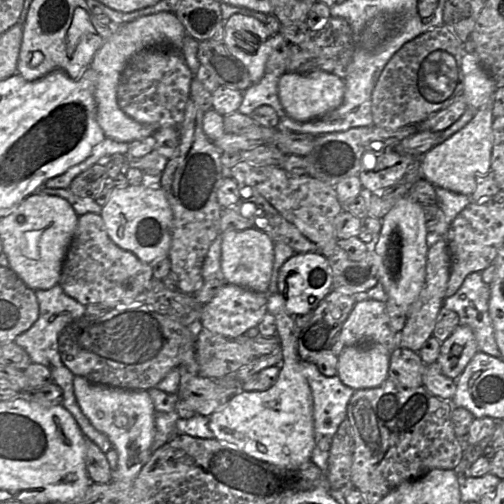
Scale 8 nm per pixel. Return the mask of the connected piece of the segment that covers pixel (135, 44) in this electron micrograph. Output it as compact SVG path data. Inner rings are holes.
M159 12L142 16L135 20L115 25L113 34L96 52L90 68L96 74L94 97L97 106L97 123L106 138L118 142L130 143L151 136L157 129L143 125L126 115L117 103L117 88L128 61L136 53L150 48L170 49L177 51L185 60L193 74L200 66L197 58L199 41L189 36L175 12Z

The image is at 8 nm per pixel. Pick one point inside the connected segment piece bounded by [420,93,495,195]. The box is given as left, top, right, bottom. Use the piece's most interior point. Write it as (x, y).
(457, 164)

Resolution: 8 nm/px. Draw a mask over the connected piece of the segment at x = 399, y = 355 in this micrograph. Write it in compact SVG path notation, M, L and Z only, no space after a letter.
M398 347L390 355L388 379L404 388L423 386L426 364L418 352Z

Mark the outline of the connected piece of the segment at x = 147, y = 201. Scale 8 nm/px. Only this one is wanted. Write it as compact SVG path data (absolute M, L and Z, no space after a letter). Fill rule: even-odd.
M157 184L115 187L100 213L109 238L140 261L152 264L168 255L173 213L164 190Z

